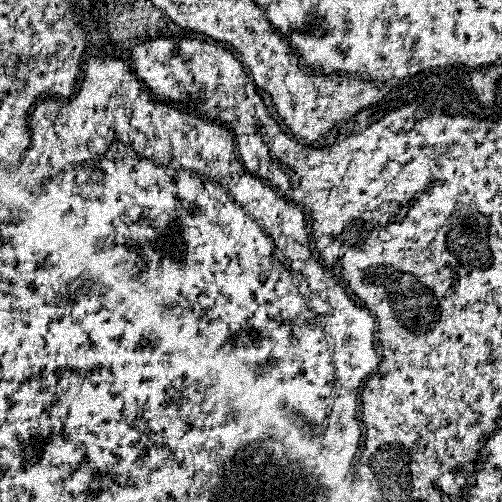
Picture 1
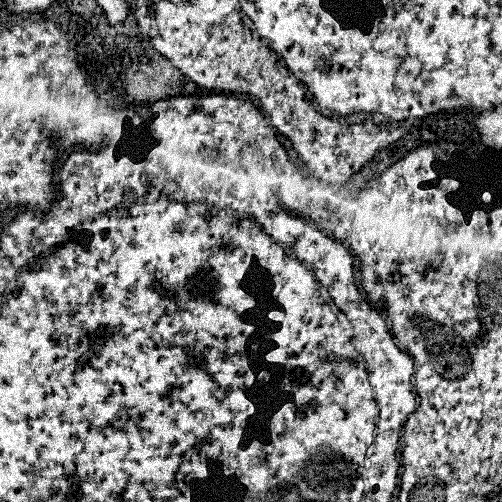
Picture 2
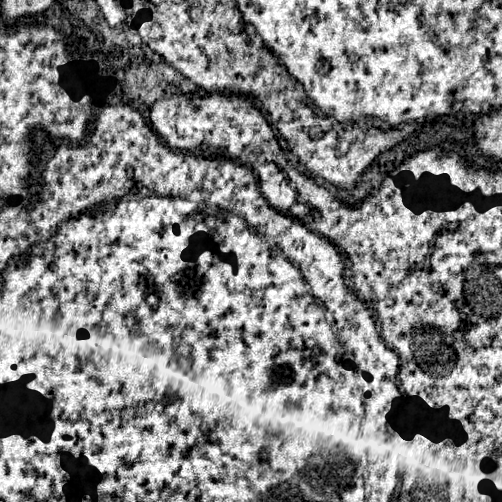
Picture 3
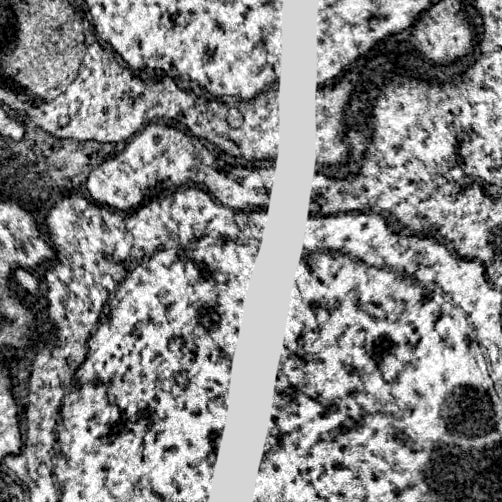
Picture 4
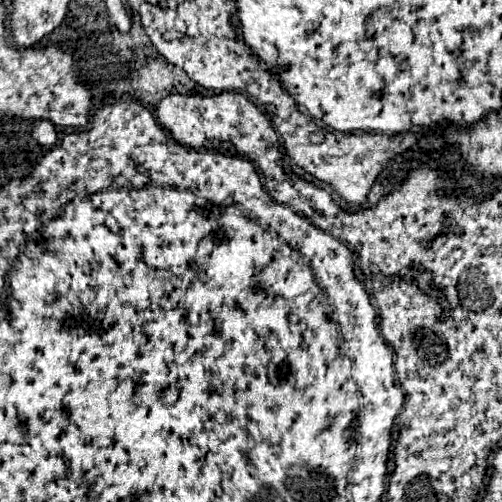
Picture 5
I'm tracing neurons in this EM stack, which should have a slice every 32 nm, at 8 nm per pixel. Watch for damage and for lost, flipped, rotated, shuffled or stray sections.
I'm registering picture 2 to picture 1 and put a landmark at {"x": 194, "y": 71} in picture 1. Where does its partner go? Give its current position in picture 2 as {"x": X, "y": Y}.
{"x": 215, "y": 125}

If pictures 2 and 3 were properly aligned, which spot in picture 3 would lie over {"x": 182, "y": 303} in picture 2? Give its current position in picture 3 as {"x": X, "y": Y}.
{"x": 168, "y": 299}

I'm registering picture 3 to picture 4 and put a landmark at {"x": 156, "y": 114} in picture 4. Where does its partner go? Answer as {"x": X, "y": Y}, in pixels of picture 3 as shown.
{"x": 246, "y": 85}

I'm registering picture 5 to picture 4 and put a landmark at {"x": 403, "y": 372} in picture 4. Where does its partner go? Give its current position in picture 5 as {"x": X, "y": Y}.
{"x": 282, "y": 413}

